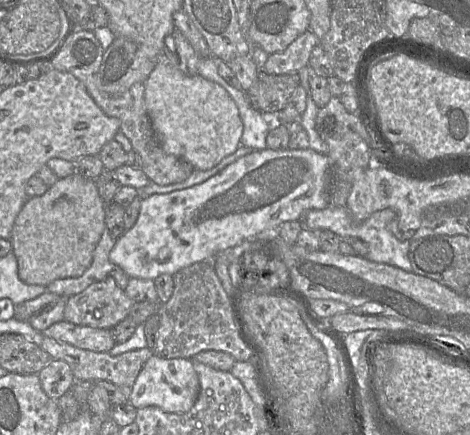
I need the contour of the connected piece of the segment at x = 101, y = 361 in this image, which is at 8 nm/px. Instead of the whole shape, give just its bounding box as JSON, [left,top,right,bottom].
[37,334,154,402]

